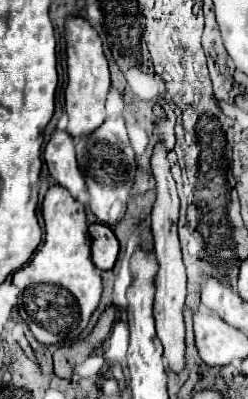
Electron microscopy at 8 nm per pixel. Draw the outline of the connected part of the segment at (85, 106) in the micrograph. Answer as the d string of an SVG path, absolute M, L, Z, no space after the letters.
M82 17L66 21L66 65L68 65L68 87L66 87L66 115L68 135L86 137L104 123L106 117L106 95L110 91L108 63L102 53L102 41L90 23Z

